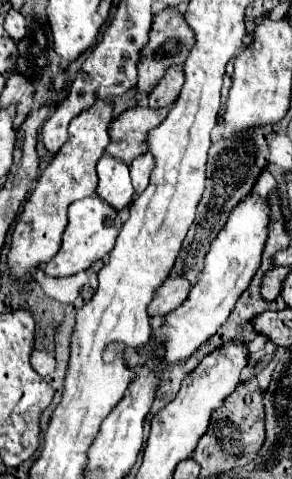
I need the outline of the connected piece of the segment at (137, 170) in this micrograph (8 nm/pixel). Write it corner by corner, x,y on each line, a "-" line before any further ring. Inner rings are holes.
150,153
140,155
136,161
130,165
130,175
132,175
132,185
136,193
142,193
150,185
150,175
154,171
154,157

